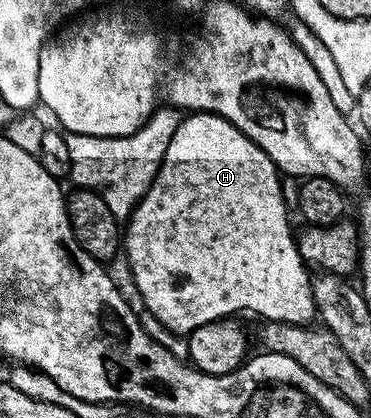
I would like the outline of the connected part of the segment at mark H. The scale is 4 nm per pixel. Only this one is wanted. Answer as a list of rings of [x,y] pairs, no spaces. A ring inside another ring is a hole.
[[[192,113],[189,114],[185,119],[178,125],[178,129],[174,133],[174,137],[170,141],[170,149],[166,149],[166,157],[162,161],[160,166],[160,172],[157,173],[156,179],[150,185],[150,189],[144,196],[140,199],[140,204],[138,204],[132,214],[128,216],[126,220],[126,230],[122,235],[122,251],[123,254],[128,254],[128,267],[132,270],[132,283],[136,286],[136,291],[140,294],[140,299],[142,302],[148,306],[148,311],[165,327],[168,331],[173,331],[176,335],[181,335],[181,337],[187,337],[192,334],[194,329],[198,329],[202,325],[207,323],[215,323],[218,319],[226,319],[235,316],[237,313],[235,311],[248,311],[252,310],[254,314],[261,315],[259,318],[264,321],[271,321],[274,323],[303,323],[305,325],[311,324],[313,322],[314,316],[317,314],[316,302],[312,296],[312,279],[310,278],[309,268],[306,266],[305,261],[302,256],[300,256],[300,248],[298,246],[297,236],[292,235],[292,227],[288,224],[288,207],[284,204],[284,191],[280,188],[280,179],[282,180],[281,172],[277,171],[276,167],[270,161],[270,157],[266,157],[266,153],[257,143],[247,139],[241,131],[239,131],[236,126],[230,121],[226,121],[220,115],[209,115],[207,113]]]

